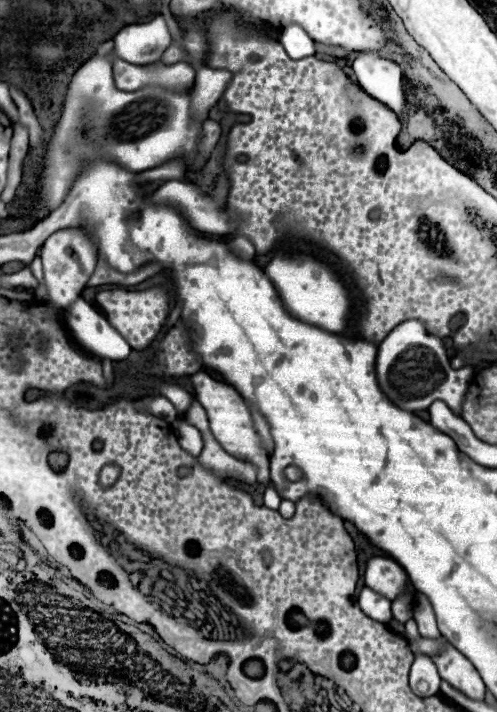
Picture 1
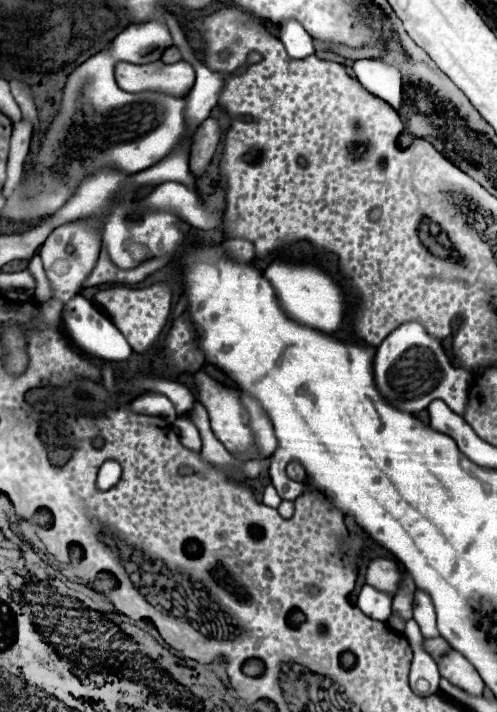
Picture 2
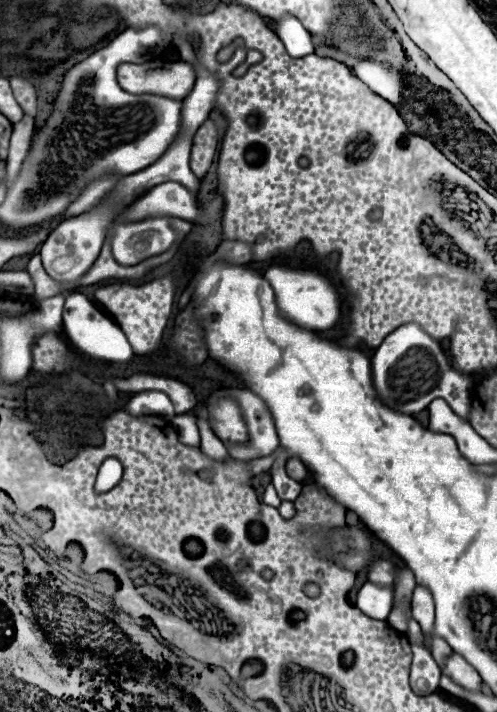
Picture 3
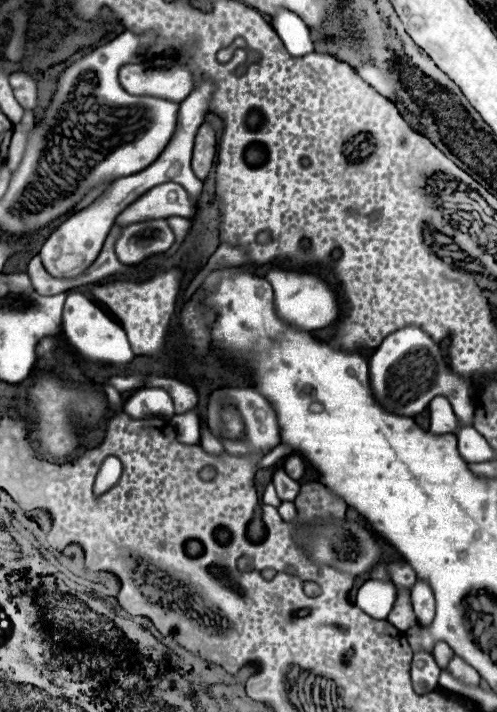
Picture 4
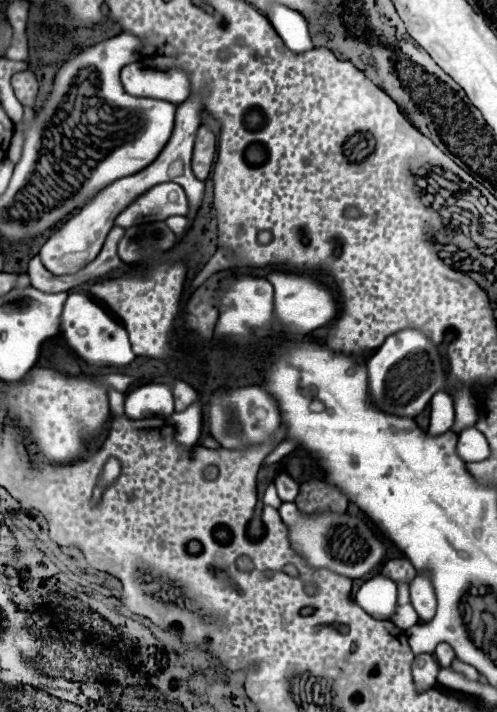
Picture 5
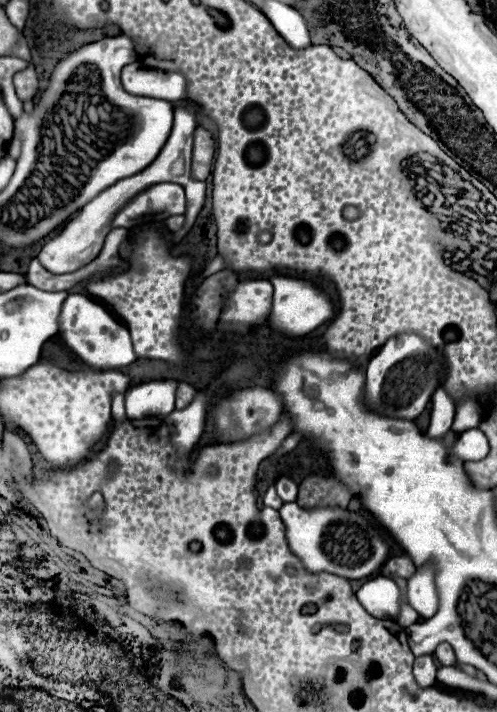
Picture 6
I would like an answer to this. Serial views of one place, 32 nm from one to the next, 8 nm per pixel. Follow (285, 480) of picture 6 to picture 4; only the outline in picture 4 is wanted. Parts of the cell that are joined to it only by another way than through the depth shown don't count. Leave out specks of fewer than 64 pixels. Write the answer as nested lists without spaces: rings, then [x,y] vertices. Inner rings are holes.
[[[282,462],[276,464],[272,482],[274,482],[274,486],[276,486],[276,492],[278,492],[280,500],[288,500],[288,502],[292,502],[292,500],[298,496],[298,492],[300,492],[300,484],[298,484],[296,480],[288,478],[288,474],[282,470]]]

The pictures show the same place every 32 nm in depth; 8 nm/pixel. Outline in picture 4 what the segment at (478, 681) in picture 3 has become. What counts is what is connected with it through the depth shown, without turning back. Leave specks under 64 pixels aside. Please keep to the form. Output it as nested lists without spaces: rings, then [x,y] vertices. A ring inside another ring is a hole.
[[[452,656],[450,662],[448,662],[448,666],[444,670],[450,672],[454,678],[462,680],[468,686],[478,686],[480,684],[480,674],[470,664],[466,664],[460,656]]]

